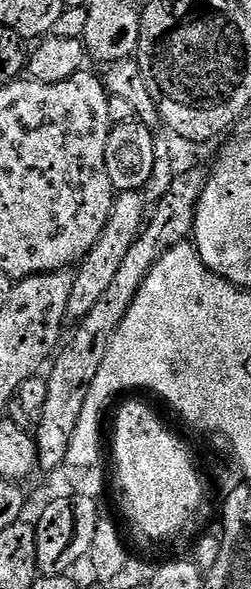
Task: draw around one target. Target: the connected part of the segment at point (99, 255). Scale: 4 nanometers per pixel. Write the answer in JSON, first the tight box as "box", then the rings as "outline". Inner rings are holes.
{"box":[67,191,147,321],"outline":[[[123,191],[113,200],[111,217],[99,237],[99,241],[89,254],[81,260],[73,276],[71,285],[71,301],[67,301],[67,316],[70,320],[79,321],[91,313],[91,308],[98,303],[99,297],[111,286],[115,272],[119,265],[123,265],[123,257],[131,253],[131,245],[141,235],[141,229],[147,222],[147,207],[145,211],[145,199],[141,191]]]}

